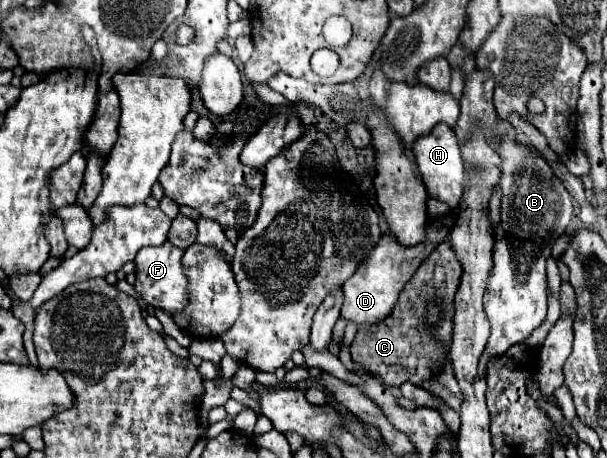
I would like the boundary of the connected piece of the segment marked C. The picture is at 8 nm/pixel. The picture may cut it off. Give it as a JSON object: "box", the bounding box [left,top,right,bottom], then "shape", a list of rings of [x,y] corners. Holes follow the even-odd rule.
{"box":[351,240,461,386],"shape":[[[445,240],[439,248],[431,252],[429,258],[425,258],[425,262],[421,262],[413,278],[401,290],[399,300],[393,306],[391,314],[381,322],[377,322],[379,326],[357,330],[357,336],[351,342],[351,358],[355,370],[365,368],[389,386],[395,384],[399,386],[403,382],[421,384],[423,380],[429,380],[433,376],[431,366],[437,364],[451,346],[453,296],[457,292],[459,282],[461,282],[461,262],[457,262],[457,256],[453,254],[453,244]],[[435,298],[445,308],[445,318],[443,322],[437,324],[437,330],[431,330],[425,322],[425,310],[427,302]]]}

